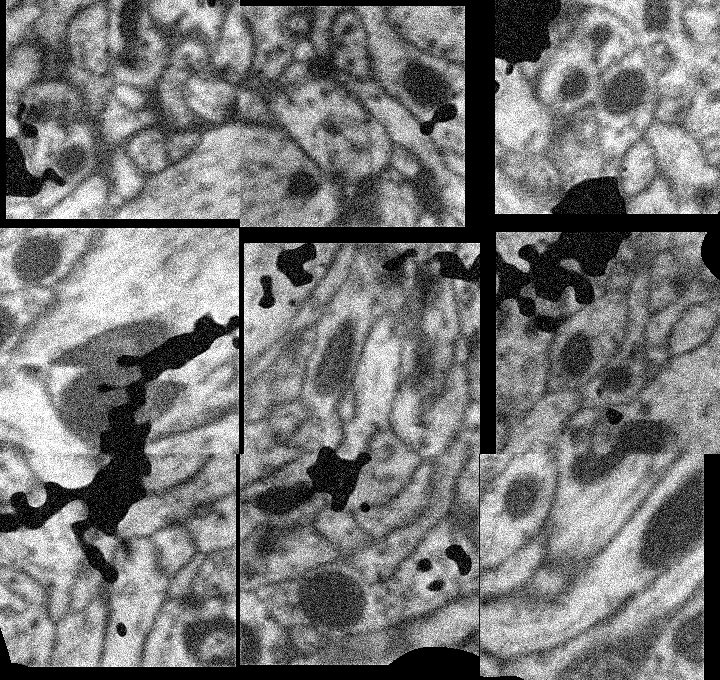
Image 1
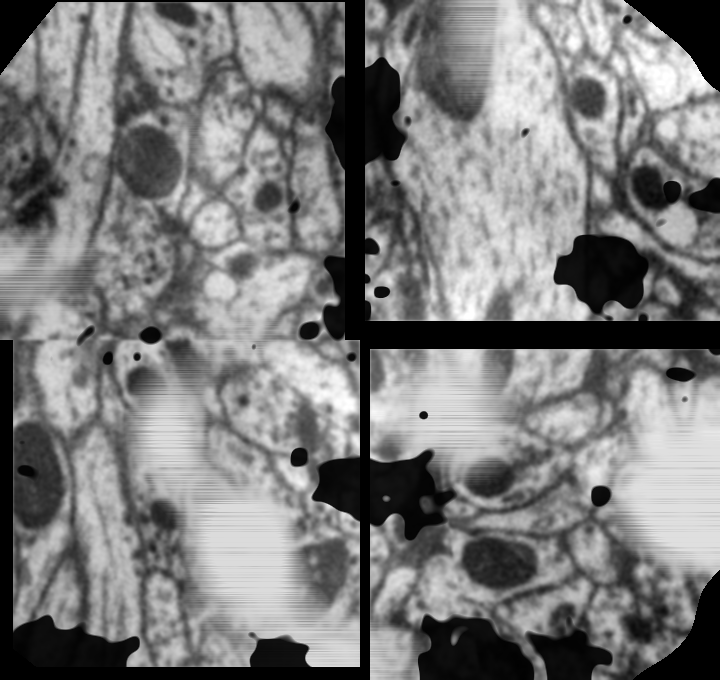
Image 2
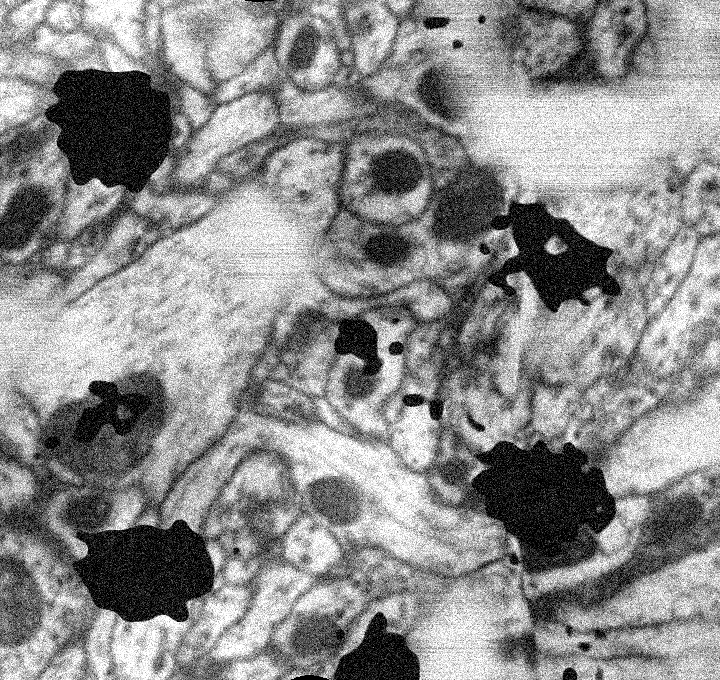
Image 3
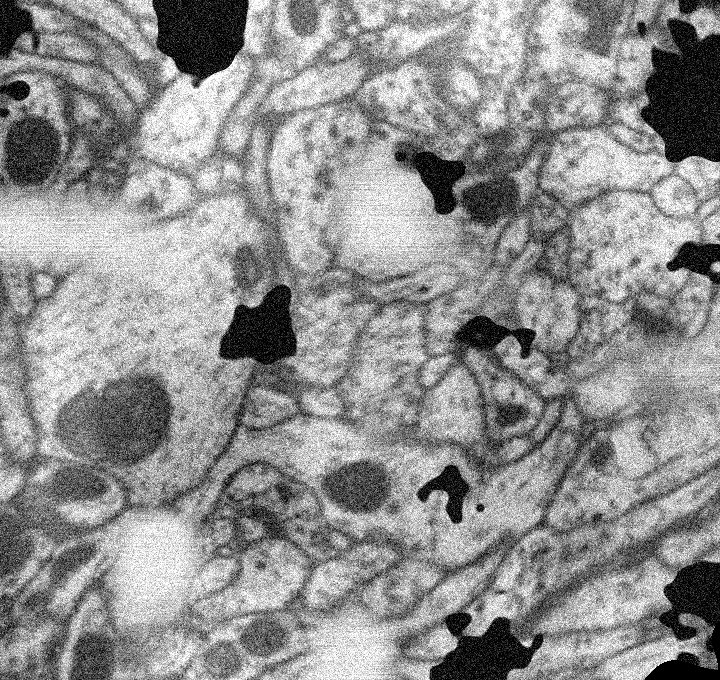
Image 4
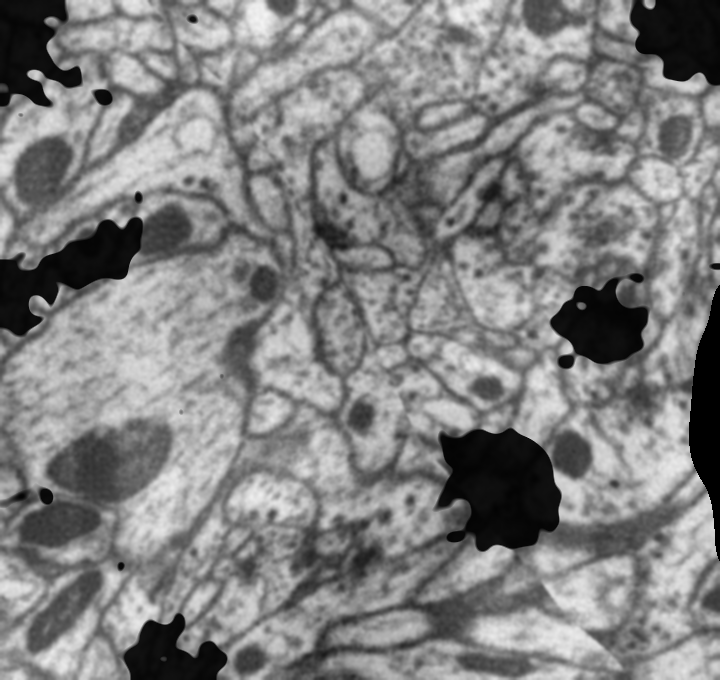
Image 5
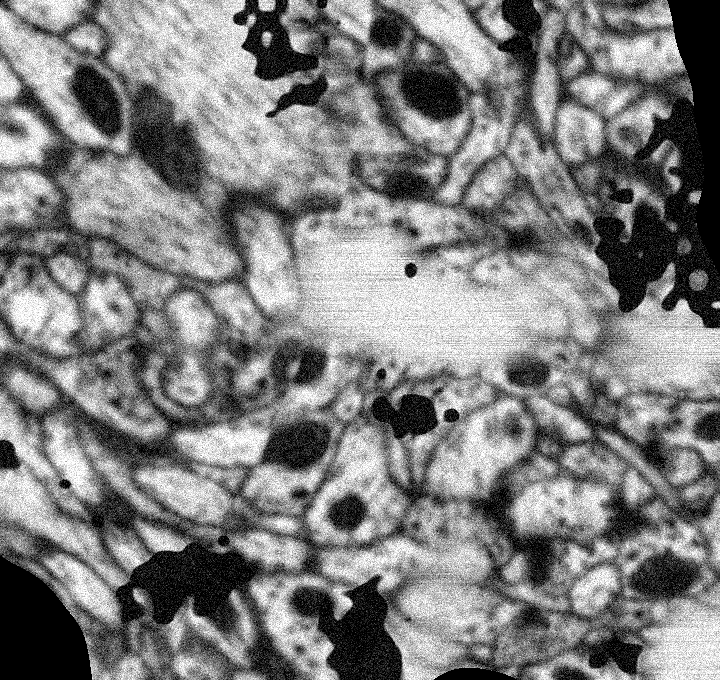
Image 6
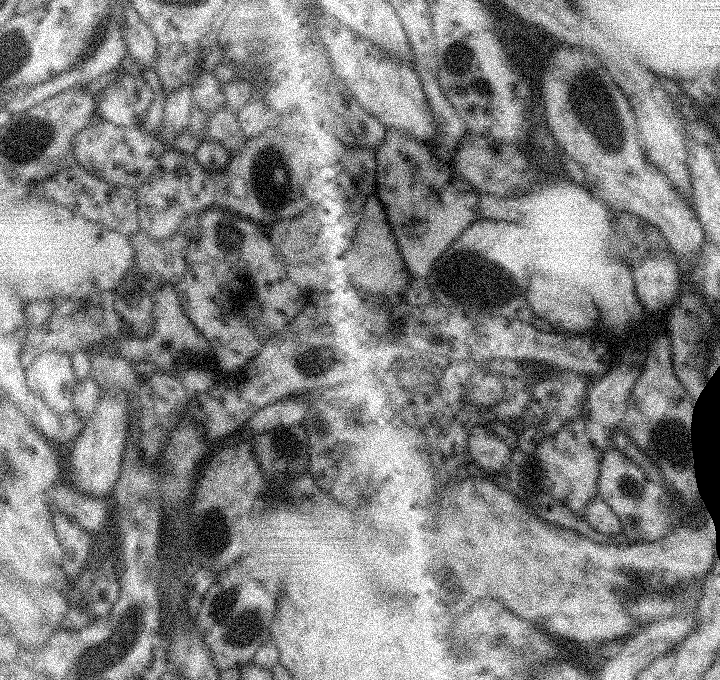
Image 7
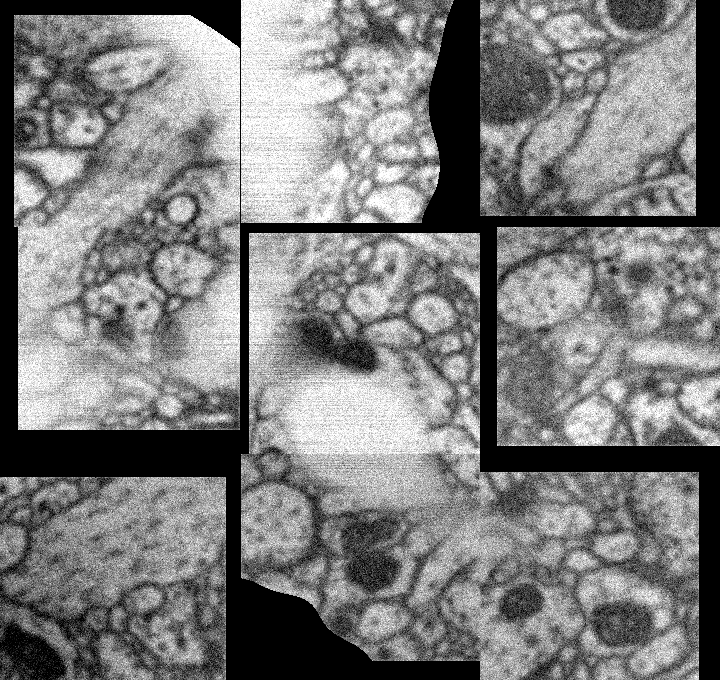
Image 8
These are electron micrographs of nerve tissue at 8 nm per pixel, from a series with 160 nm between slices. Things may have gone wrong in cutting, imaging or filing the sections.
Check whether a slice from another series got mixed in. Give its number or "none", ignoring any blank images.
8

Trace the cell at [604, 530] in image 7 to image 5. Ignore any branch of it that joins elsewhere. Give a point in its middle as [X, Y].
[205, 594]

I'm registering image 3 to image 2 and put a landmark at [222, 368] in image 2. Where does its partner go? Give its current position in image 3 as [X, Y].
[461, 477]

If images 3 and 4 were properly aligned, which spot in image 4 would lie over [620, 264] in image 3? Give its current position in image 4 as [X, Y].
[637, 296]

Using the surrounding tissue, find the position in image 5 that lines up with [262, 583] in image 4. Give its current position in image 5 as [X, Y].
[247, 602]

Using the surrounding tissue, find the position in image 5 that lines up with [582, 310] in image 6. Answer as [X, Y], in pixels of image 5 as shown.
[374, 104]

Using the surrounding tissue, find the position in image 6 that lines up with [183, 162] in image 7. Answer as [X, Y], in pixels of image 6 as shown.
[603, 432]

